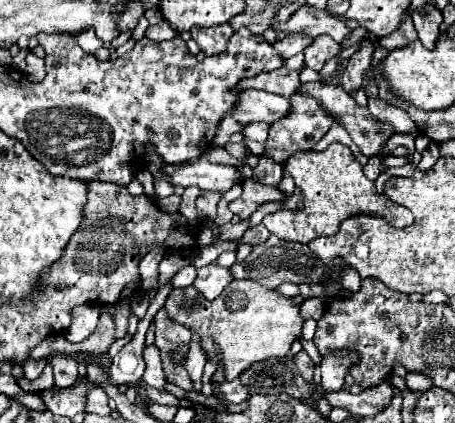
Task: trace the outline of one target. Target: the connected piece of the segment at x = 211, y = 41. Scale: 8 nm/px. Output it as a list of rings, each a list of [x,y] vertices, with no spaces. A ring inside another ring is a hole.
[[[229,23],[215,25],[215,27],[209,27],[209,29],[193,27],[191,35],[193,35],[195,43],[199,45],[199,49],[209,57],[209,55],[219,55],[227,47],[229,37],[233,35],[233,27]]]

